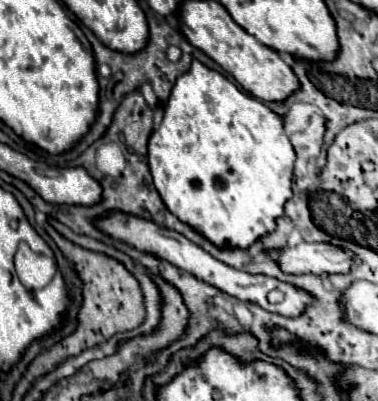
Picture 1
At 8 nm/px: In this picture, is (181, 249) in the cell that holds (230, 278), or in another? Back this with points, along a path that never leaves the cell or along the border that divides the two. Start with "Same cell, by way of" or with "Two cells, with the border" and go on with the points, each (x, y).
Same cell, by way of (199, 260)

